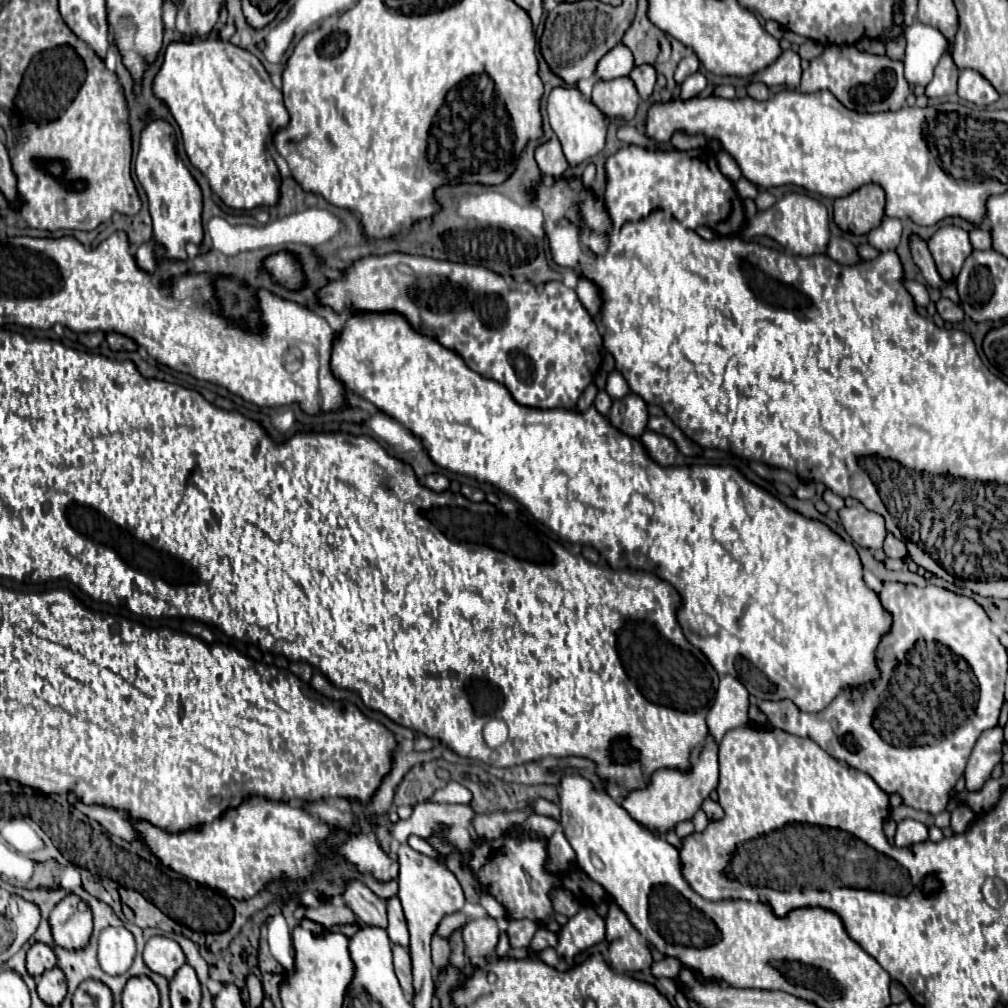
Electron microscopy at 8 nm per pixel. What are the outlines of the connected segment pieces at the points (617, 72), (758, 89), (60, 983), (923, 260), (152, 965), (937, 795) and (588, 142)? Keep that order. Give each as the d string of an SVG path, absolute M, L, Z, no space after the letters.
M619 43L605 57L601 57L595 69L595 79L611 81L617 77L627 77L631 69L633 69L633 55L629 53L629 49L625 49L625 45Z
M753 83L747 87L747 95L755 101L765 101L765 99L769 99L769 89L763 83Z
M53 967L53 969L47 969L43 975L39 975L37 993L47 1005L57 1007L67 993L67 981L65 981L63 971L59 967Z
M913 237L911 239L911 253L913 253L913 259L919 265L927 285L931 285L935 289L943 289L947 283L941 279L941 275L939 275L939 271L935 267L935 261L933 261L929 249L927 249L927 243L923 239L919 239L919 237Z
M155 935L147 941L143 959L151 971L155 971L167 979L173 977L173 973L185 963L185 955L183 955L179 943L169 937L163 937L163 935Z
M883 583L879 599L893 615L893 629L877 649L881 669L877 683L865 691L843 691L819 713L799 711L791 701L763 701L759 709L767 715L769 725L813 739L831 757L871 775L885 793L899 793L905 805L937 815L945 811L949 793L963 775L979 735L997 725L1007 675L1005 647L993 635L987 613L969 597L959 597L935 585L919 589L903 583Z
M557 87L557 89L553 89L549 99L547 99L547 113L549 113L549 123L551 123L555 135L561 141L563 153L569 161L569 167L581 165L583 161L595 157L603 149L607 119L593 103L583 101L577 87Z

